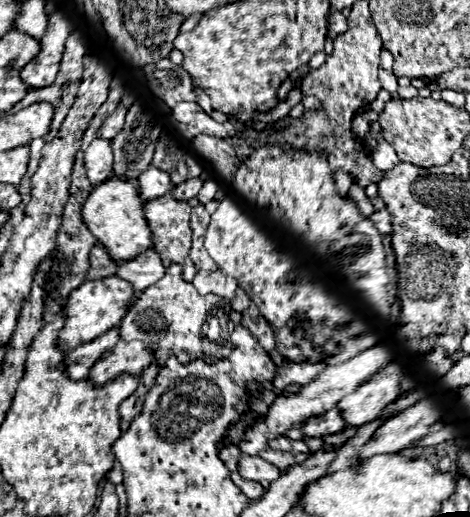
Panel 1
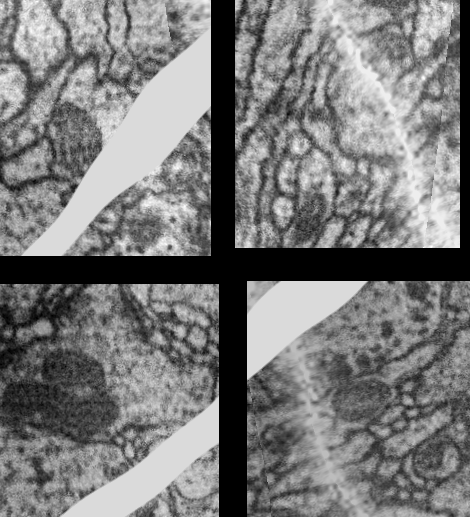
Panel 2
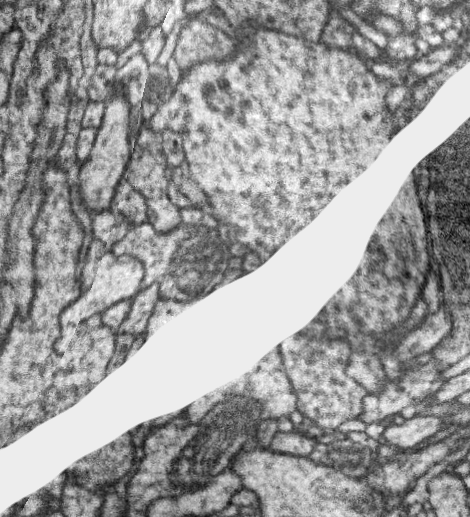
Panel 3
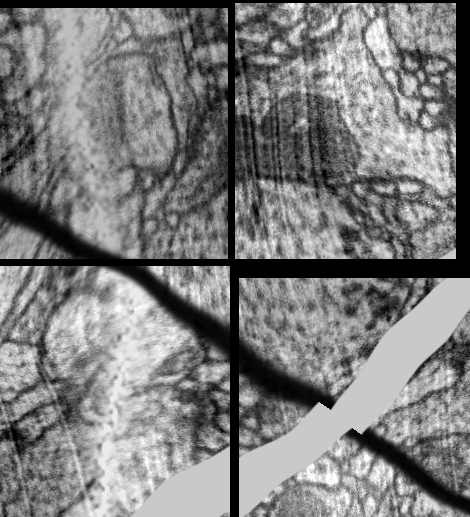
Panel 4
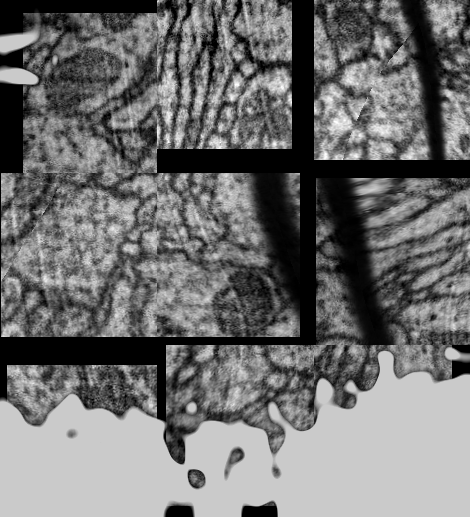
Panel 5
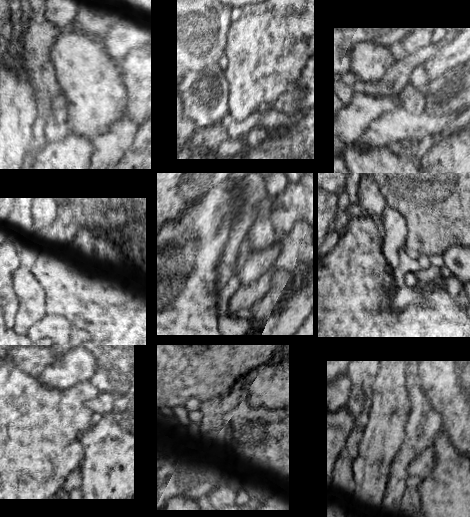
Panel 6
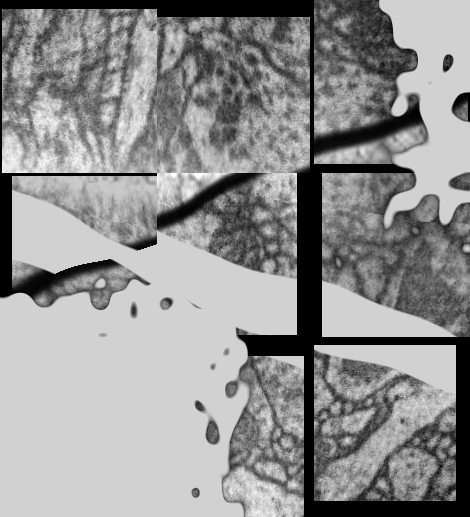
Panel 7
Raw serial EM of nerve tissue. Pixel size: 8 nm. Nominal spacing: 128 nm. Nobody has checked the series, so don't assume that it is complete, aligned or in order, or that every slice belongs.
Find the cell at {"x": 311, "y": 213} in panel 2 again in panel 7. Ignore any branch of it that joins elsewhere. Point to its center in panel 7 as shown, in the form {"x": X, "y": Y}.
{"x": 175, "y": 36}

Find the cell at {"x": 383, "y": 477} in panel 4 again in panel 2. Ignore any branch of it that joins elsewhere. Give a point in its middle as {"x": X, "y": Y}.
{"x": 422, "y": 428}

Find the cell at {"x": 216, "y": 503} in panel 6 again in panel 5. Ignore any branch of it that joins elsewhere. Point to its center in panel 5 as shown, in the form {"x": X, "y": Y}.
{"x": 408, "y": 207}

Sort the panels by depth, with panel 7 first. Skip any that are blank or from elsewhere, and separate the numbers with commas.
7, 3, 5, 1, 6, 2, 4

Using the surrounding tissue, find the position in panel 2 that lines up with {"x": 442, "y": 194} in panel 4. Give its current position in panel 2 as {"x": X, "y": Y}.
{"x": 214, "y": 458}

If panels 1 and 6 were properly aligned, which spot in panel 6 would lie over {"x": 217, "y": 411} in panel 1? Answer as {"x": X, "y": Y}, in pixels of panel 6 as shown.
{"x": 204, "y": 246}

